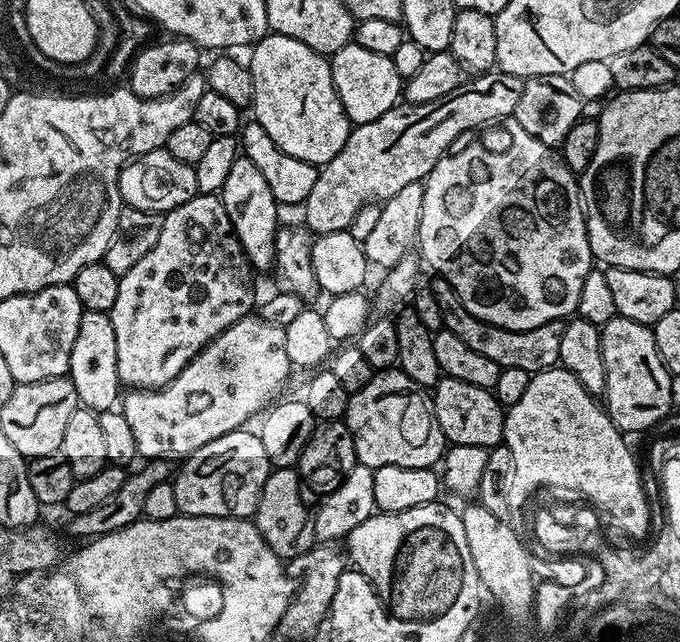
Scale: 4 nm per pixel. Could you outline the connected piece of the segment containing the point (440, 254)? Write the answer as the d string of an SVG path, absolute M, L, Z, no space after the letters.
M513 123L511 127L512 141L509 142L508 148L502 149L501 152L487 152L480 144L472 144L469 148L457 147L441 158L434 166L434 170L430 170L427 180L423 181L422 218L418 222L416 239L423 263L427 267L429 264L436 271L435 275L439 279L450 282L462 306L466 306L466 310L470 310L474 318L482 322L490 322L494 326L502 326L506 330L534 330L534 326L564 320L575 313L578 294L582 294L582 282L586 282L586 274L594 270L594 257L588 241L584 206L580 199L580 185L577 177L564 165L557 149L547 148L542 142L538 142L538 138L526 134L526 130L522 130L522 126L518 123Z

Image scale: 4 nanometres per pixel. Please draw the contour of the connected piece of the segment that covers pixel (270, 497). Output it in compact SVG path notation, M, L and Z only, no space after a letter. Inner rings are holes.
M295 467L272 468L266 478L266 486L262 486L262 494L254 513L258 534L262 534L266 546L270 546L270 550L274 550L274 554L285 562L308 552L314 546L313 513L304 505L300 488L302 481Z

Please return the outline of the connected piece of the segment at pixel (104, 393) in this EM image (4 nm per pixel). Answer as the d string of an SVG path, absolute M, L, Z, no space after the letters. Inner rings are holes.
M85 310L78 326L78 338L74 338L74 350L70 350L68 377L78 390L81 405L99 414L117 407L122 396L122 385L118 378L118 342L114 342L112 317L106 312Z

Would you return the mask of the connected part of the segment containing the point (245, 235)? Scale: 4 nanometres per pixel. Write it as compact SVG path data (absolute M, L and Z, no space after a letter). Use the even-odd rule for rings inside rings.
M237 155L234 166L230 166L230 175L220 187L218 195L226 206L226 214L230 214L230 222L238 234L238 242L242 242L242 250L248 255L248 263L257 273L267 273L276 260L274 242L282 217L274 194L270 194L266 177L258 170L258 166L254 166L254 162L250 162L250 158Z

